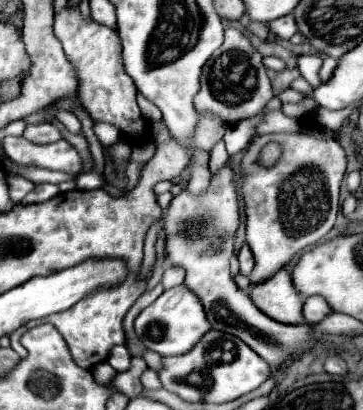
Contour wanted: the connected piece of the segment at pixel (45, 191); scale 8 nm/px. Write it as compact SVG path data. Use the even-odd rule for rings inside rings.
M37 185L33 189L33 193L29 193L21 205L29 205L29 203L39 203L39 201L47 201L51 197L55 197L59 193L59 187L57 185Z

